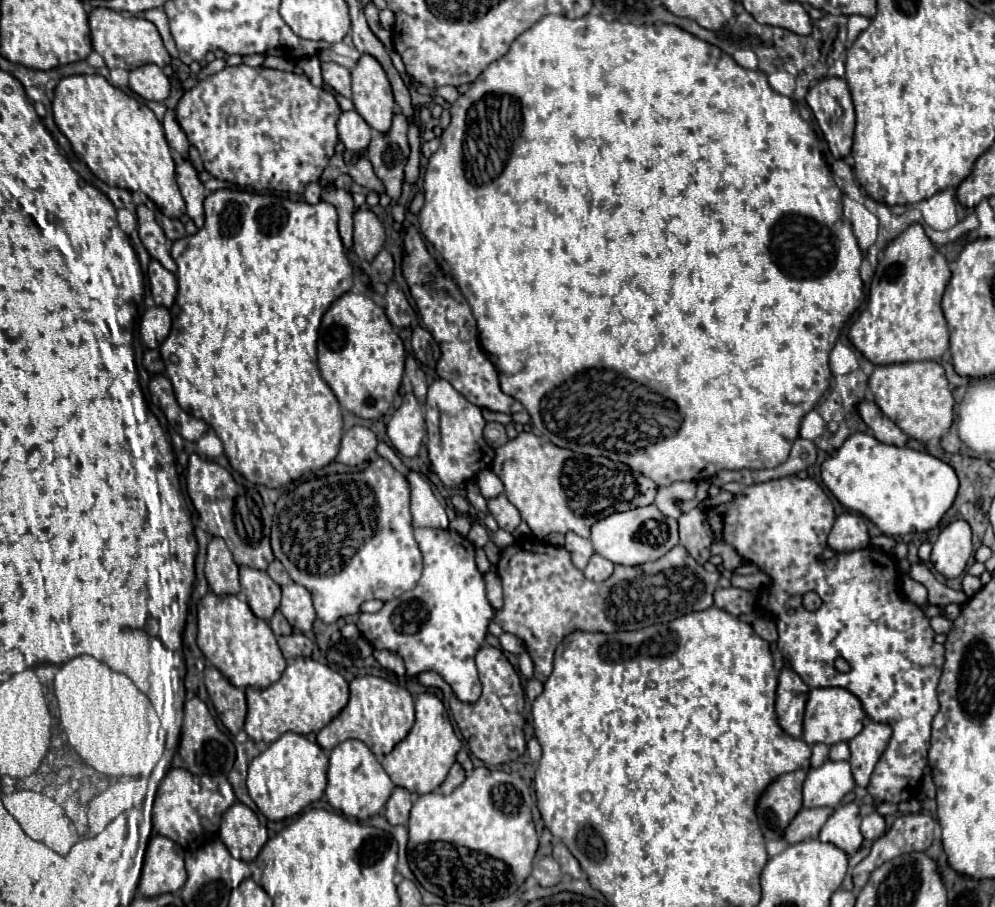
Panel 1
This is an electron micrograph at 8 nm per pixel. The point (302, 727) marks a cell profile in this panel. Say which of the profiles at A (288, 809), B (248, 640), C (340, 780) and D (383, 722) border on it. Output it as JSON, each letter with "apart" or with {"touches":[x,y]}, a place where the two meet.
{"A":{"touches":[287,732]},"B":{"touches":[269,684]},"C":"apart","D":{"touches":[338,713]}}

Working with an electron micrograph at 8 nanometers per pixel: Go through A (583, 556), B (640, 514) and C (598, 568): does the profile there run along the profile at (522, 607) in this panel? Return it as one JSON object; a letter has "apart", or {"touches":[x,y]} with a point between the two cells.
{"A":{"touches":[571,560]},"B":{"touches":[648,562]},"C":{"touches":[601,580]}}

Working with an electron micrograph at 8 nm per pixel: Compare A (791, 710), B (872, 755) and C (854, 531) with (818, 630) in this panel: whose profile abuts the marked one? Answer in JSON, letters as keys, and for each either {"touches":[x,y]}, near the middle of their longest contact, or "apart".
{"A":{"touches":[799,675]},"B":{"touches":[884,749]},"C":{"touches":[854,549]}}

